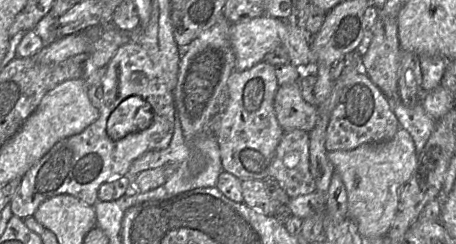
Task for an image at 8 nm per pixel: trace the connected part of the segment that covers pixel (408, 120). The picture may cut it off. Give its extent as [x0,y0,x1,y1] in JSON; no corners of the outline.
[389,98,436,153]

